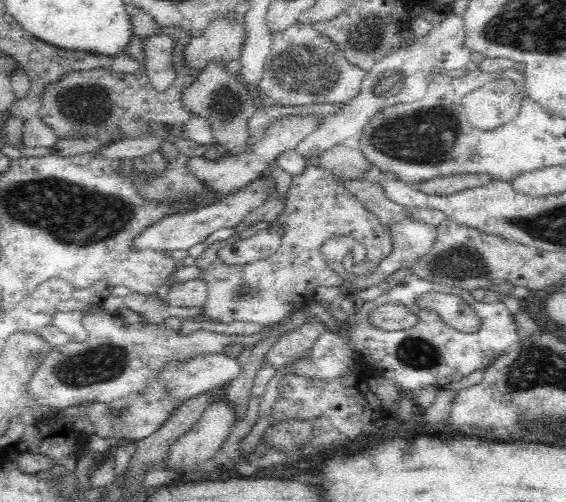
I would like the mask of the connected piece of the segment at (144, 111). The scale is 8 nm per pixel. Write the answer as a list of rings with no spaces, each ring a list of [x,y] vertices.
[[[182,27],[169,29],[169,33],[177,39],[172,53],[175,55],[174,61],[177,59],[178,63],[175,79],[165,91],[158,92],[149,83],[146,61],[143,61],[146,57],[131,52],[135,59],[141,61],[141,67],[135,73],[115,73],[101,68],[73,71],[40,90],[39,118],[56,133],[59,140],[96,137],[102,145],[125,139],[143,139],[149,136],[149,125],[152,124],[167,124],[180,131],[189,119],[194,119],[192,113],[182,105],[181,95],[183,89],[197,79],[199,70],[179,63],[184,58],[185,46],[193,35],[189,35]]]

